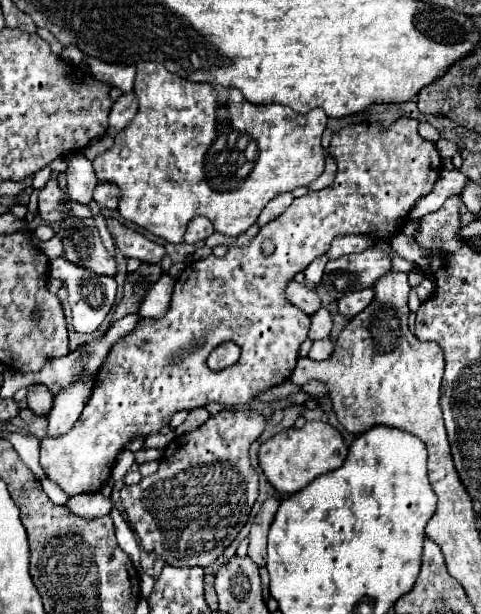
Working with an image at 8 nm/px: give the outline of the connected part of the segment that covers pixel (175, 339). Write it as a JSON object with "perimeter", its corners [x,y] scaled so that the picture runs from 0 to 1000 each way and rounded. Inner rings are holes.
{"perimeter":[[[838,191],[825,194],[809,210],[755,200],[726,204],[692,217],[684,236],[684,249],[696,252],[701,262],[701,288],[692,301],[667,311],[642,311],[613,324],[584,353],[547,366],[518,399],[476,399],[468,419],[435,415],[422,425],[401,425],[389,432],[368,451],[351,507],[335,520],[289,520],[281,536],[231,565],[202,607],[193,643],[152,699],[123,712],[85,715],[85,761],[94,764],[98,777],[148,809],[164,803],[202,803],[227,780],[239,748],[260,721],[268,721],[277,712],[326,705],[335,695],[351,692],[360,673],[376,666],[397,669],[439,653],[464,660],[501,660],[522,653],[530,640],[555,637],[597,621],[613,601],[622,565],[638,552],[647,526],[642,513],[597,490],[597,461],[622,441],[634,441],[651,422],[676,415],[692,386],[775,383],[784,393],[805,393],[830,376],[830,360],[842,366],[850,344],[875,321],[896,314],[921,275],[913,246],[904,269],[904,233],[875,226],[867,220],[867,204],[871,197]],[[551,389],[572,396],[572,412],[563,419],[551,419],[543,409],[543,396]],[[468,555],[484,555],[501,565],[501,585],[484,598],[447,607],[430,598],[430,581],[451,562]]]}

